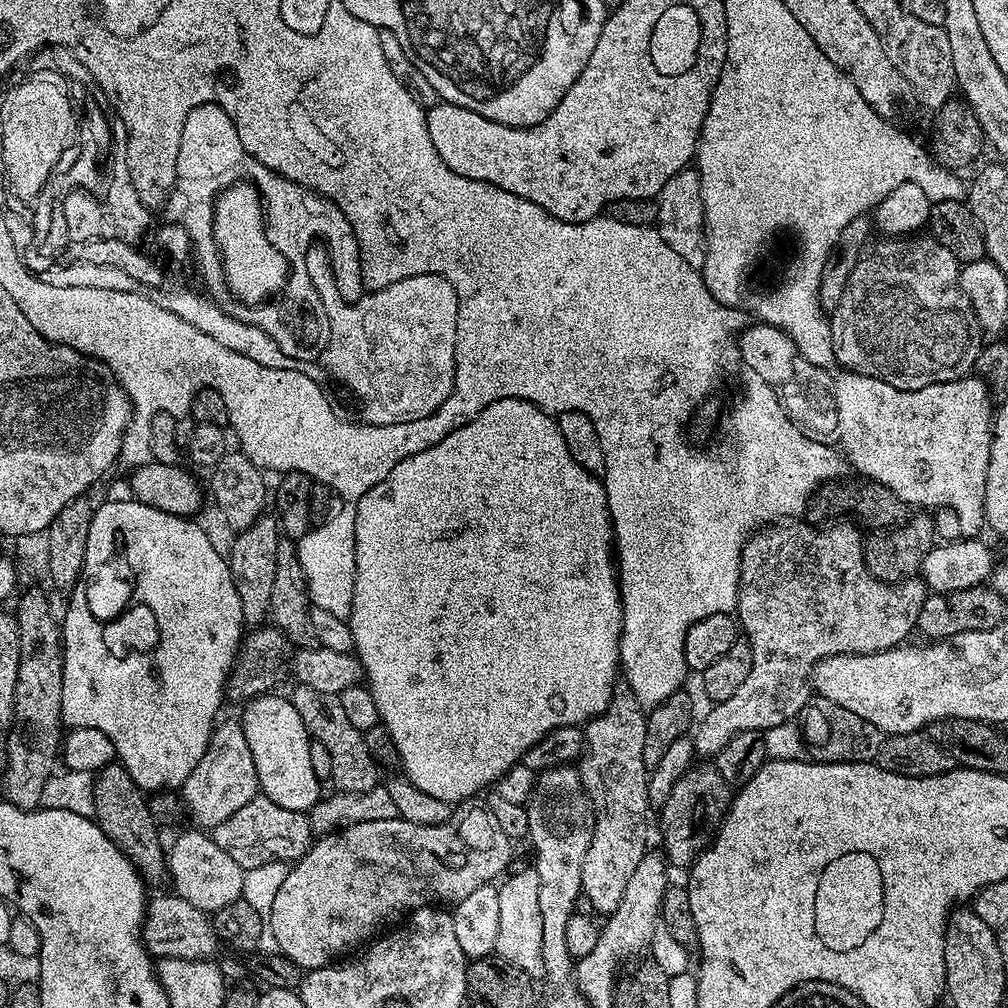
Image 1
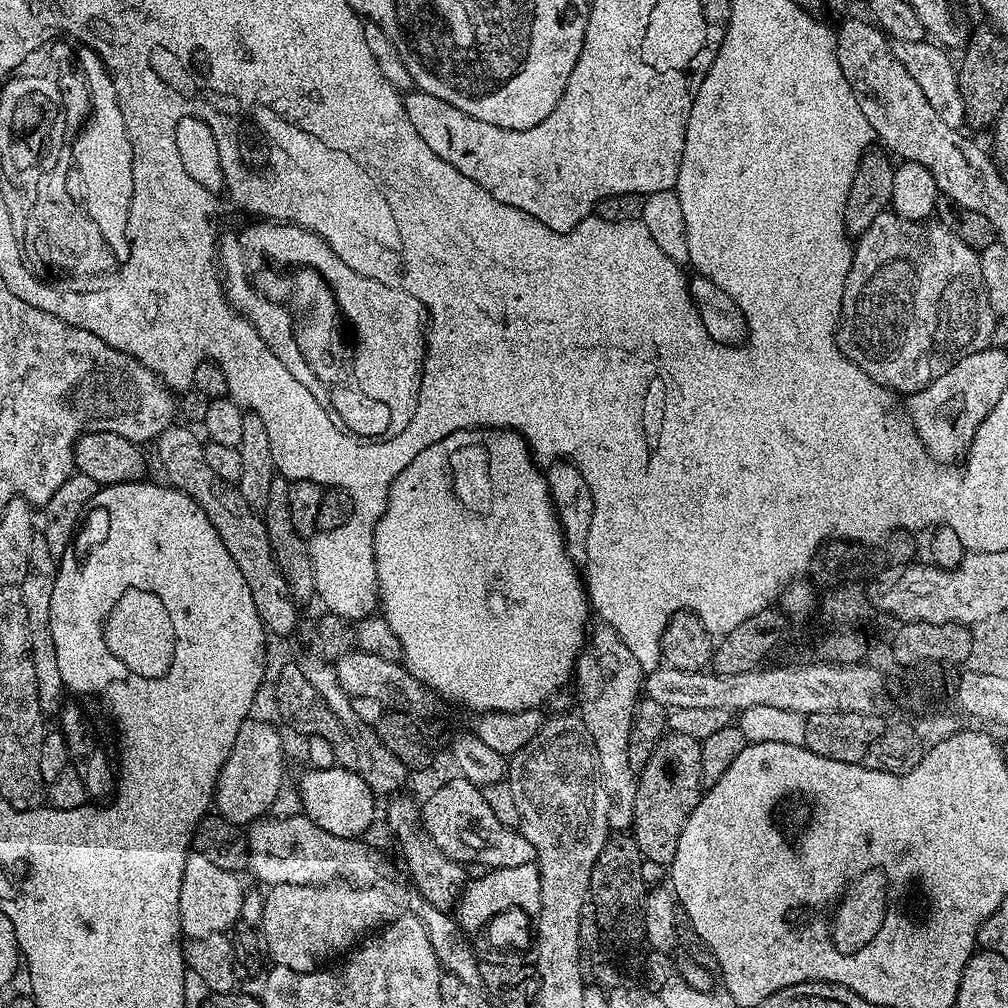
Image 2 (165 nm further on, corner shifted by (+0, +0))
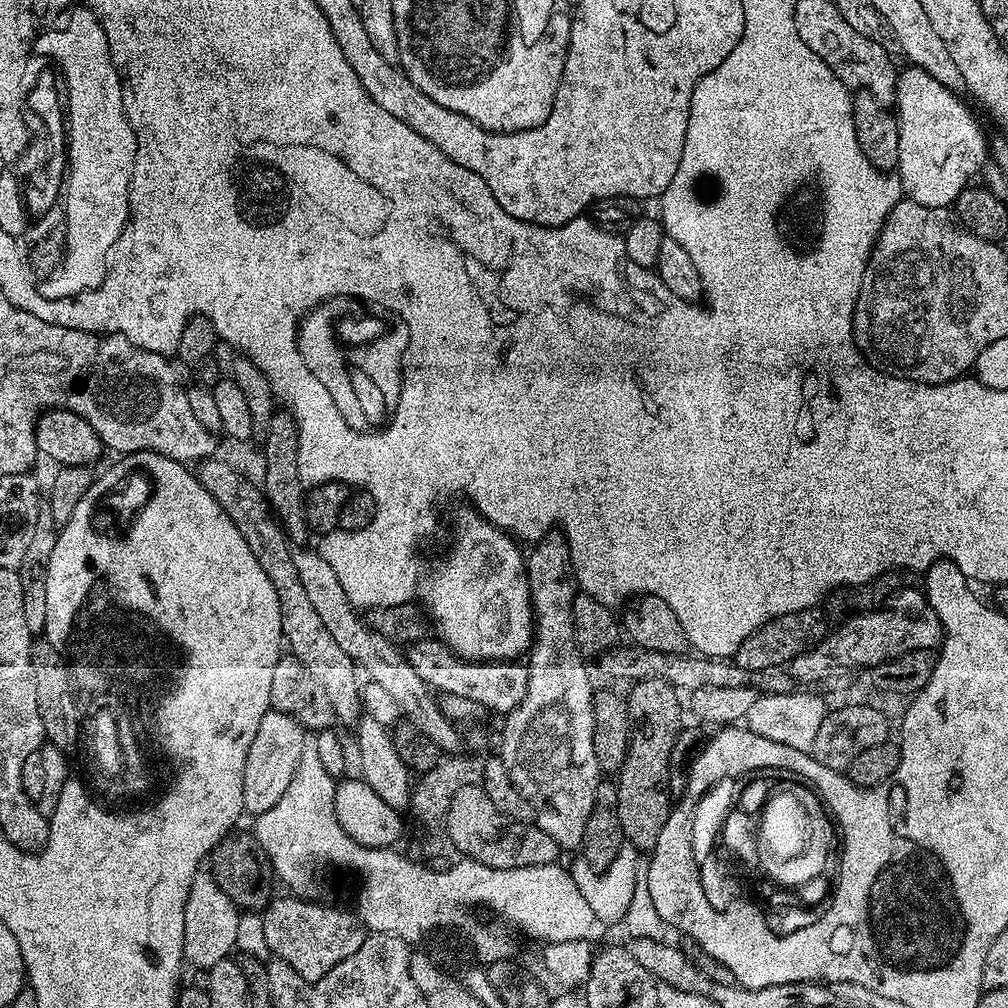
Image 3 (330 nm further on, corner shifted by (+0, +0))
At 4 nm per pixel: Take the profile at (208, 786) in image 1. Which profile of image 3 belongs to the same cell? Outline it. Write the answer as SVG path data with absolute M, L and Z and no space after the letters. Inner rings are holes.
M269 712L262 718L258 726L258 734L254 734L254 742L250 742L250 754L246 754L246 774L242 774L242 802L244 812L257 817L286 794L290 781L294 779L294 770L298 770L298 762L302 758L302 742L306 730L294 718L281 712Z

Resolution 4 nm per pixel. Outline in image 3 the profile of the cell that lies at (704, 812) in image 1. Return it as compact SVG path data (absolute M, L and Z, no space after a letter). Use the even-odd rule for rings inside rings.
M655 678L650 681L635 681L632 688L626 692L628 714L635 721L635 747L631 750L630 757L626 757L627 768L624 768L623 791L617 794L618 822L622 826L625 841L637 850L651 850L658 842L658 834L666 822L670 811L668 804L668 767L670 754L674 750L674 742L680 737L682 723L680 724L680 697L681 693L670 682L659 681Z

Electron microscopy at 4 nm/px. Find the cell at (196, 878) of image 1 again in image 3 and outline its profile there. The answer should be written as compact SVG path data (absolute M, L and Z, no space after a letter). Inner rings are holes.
M211 871L196 872L194 882L190 882L190 894L186 898L184 911L184 960L192 963L193 969L209 969L229 959L238 938L239 917L236 904L221 890Z

